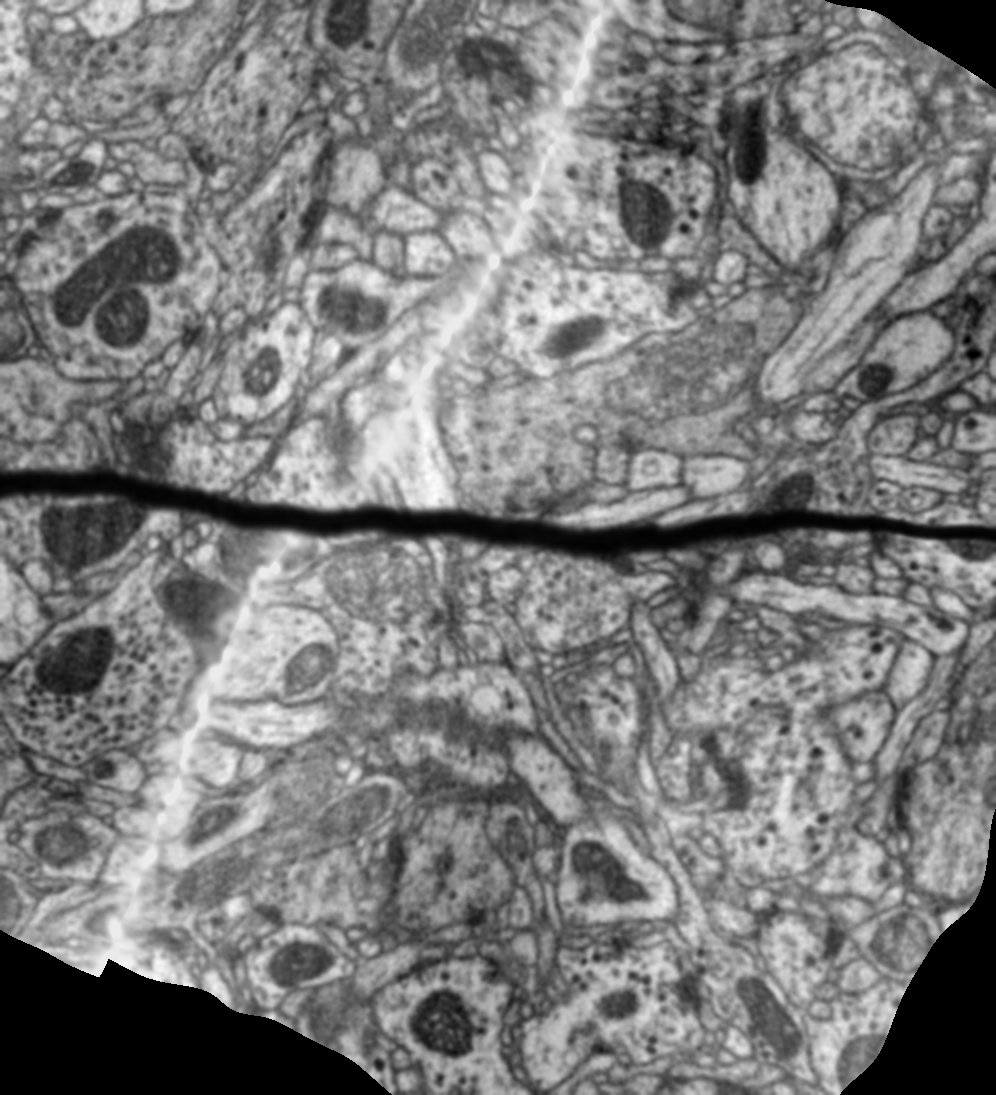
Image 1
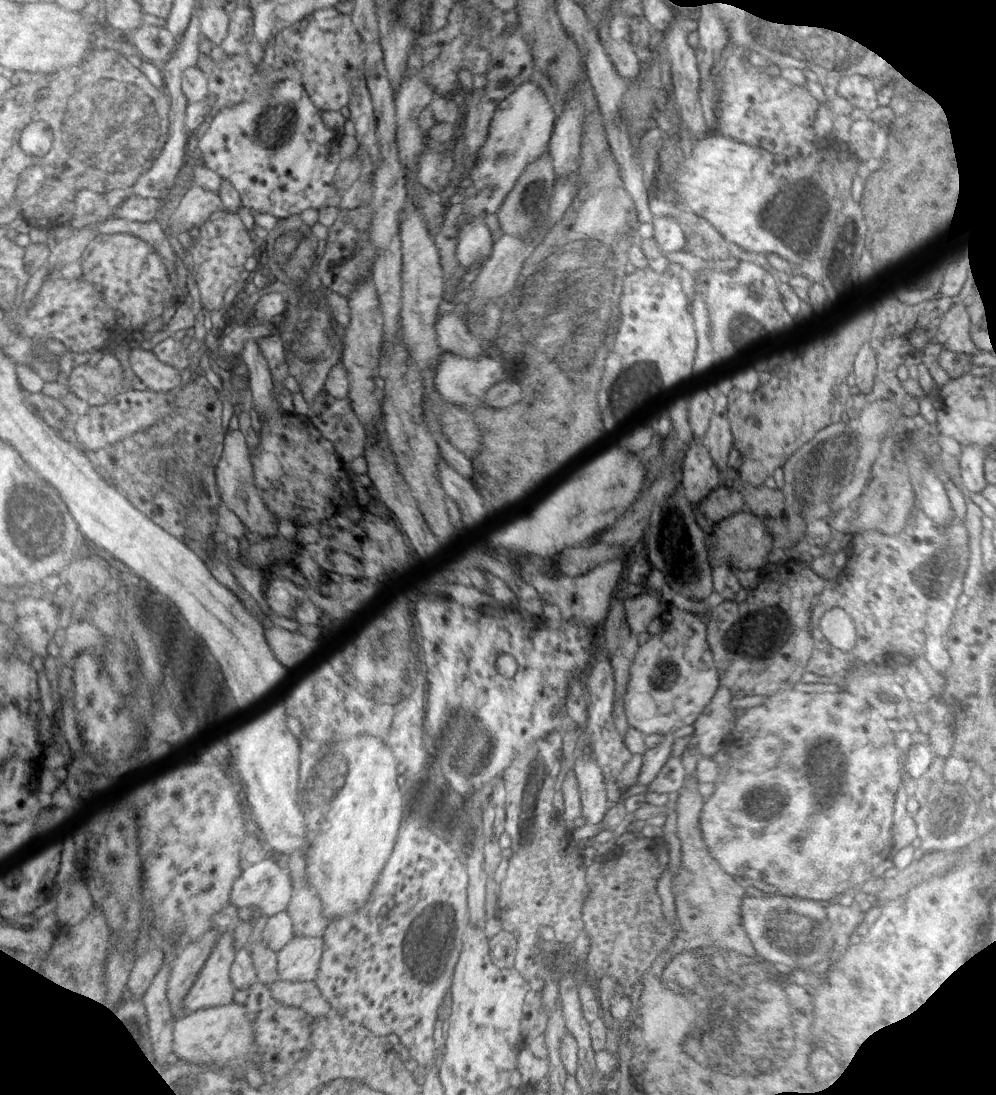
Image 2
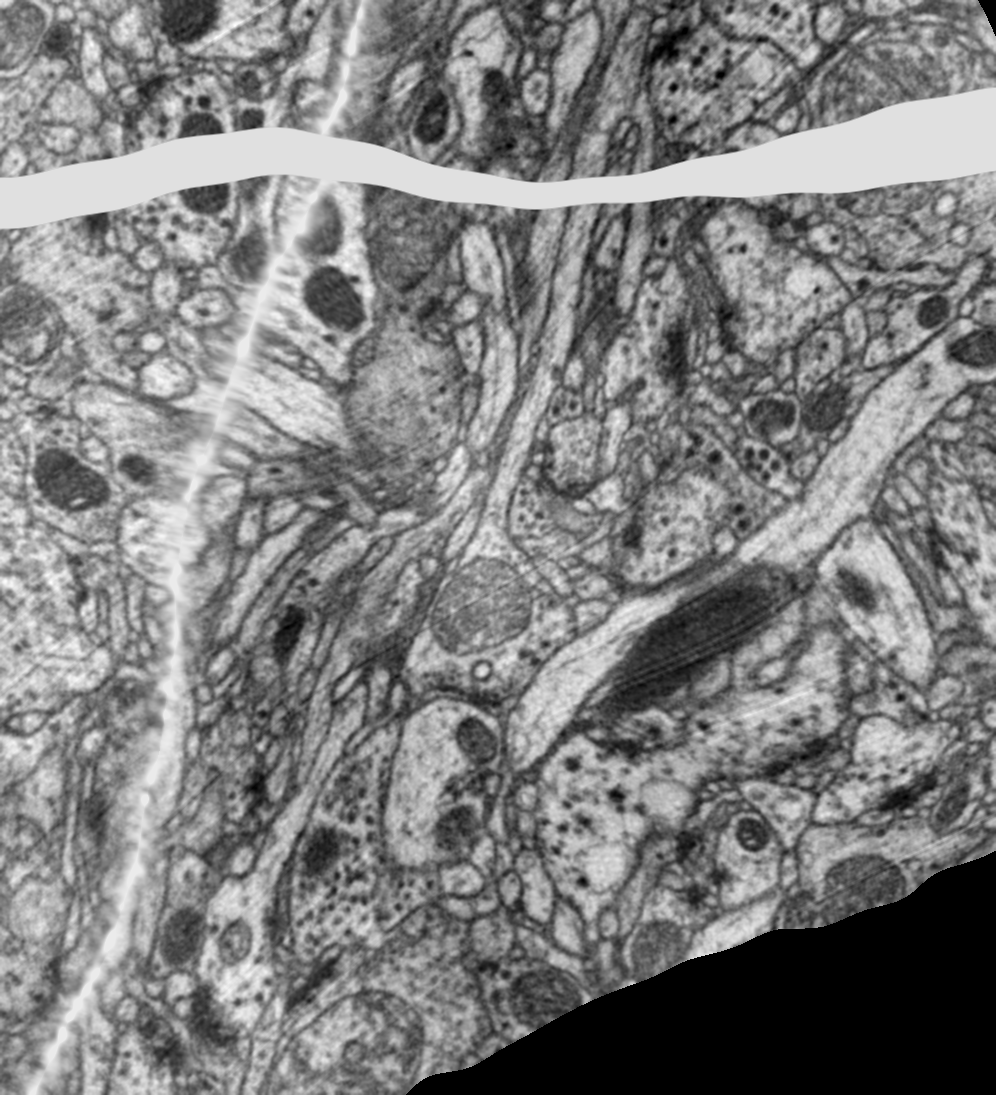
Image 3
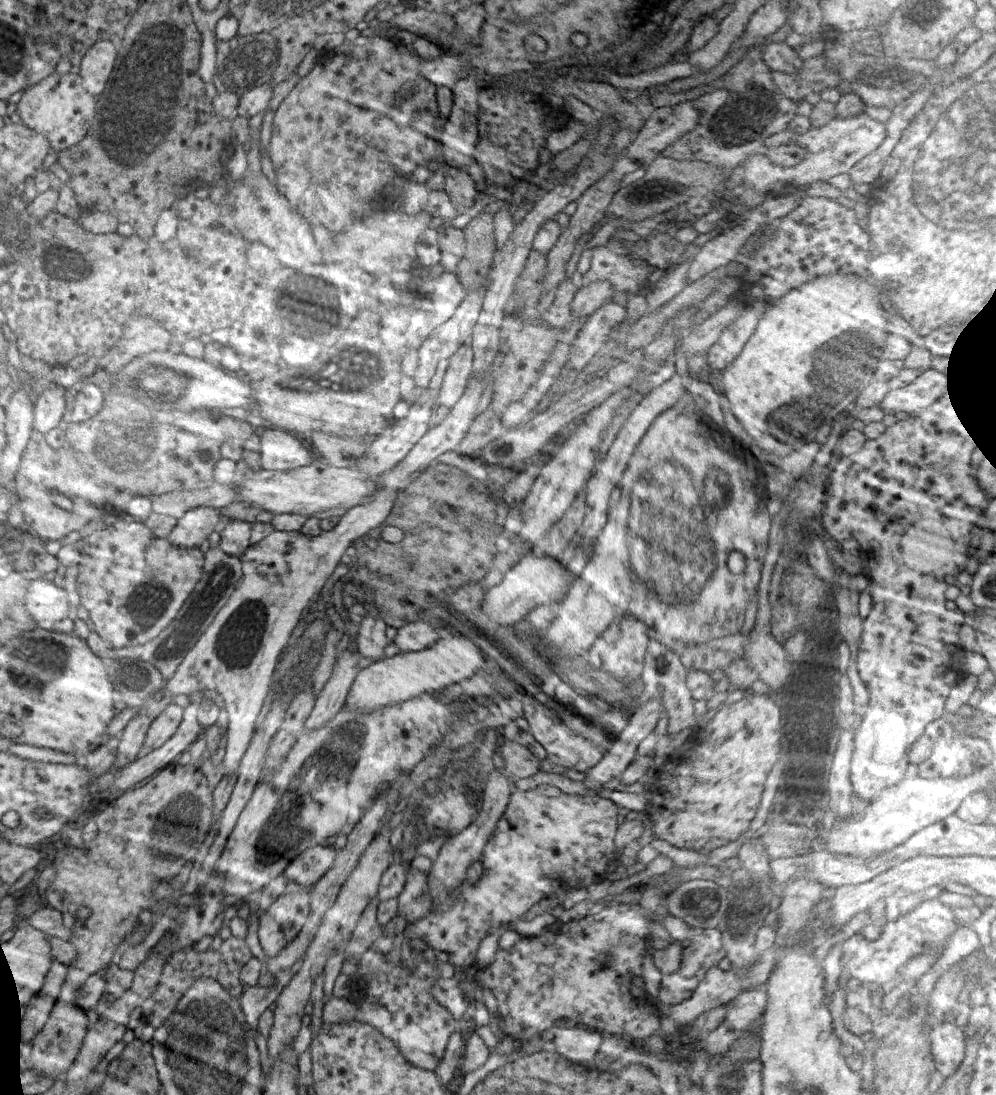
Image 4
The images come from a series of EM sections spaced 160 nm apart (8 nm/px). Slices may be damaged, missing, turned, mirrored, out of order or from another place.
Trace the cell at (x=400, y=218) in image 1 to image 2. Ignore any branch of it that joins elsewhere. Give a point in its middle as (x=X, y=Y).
(x=719, y=440)

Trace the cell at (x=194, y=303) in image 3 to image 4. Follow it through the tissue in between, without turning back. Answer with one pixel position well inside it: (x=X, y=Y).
(x=235, y=541)

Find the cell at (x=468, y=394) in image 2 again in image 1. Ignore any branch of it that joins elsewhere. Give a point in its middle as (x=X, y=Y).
(x=651, y=468)

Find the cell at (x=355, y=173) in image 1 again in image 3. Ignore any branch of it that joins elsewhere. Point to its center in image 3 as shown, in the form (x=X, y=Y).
(x=153, y=451)

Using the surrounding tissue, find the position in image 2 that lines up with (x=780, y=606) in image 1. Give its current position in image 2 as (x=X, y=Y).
(x=228, y=301)

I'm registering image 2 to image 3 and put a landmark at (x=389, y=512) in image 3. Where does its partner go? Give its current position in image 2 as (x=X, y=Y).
(x=498, y=570)

